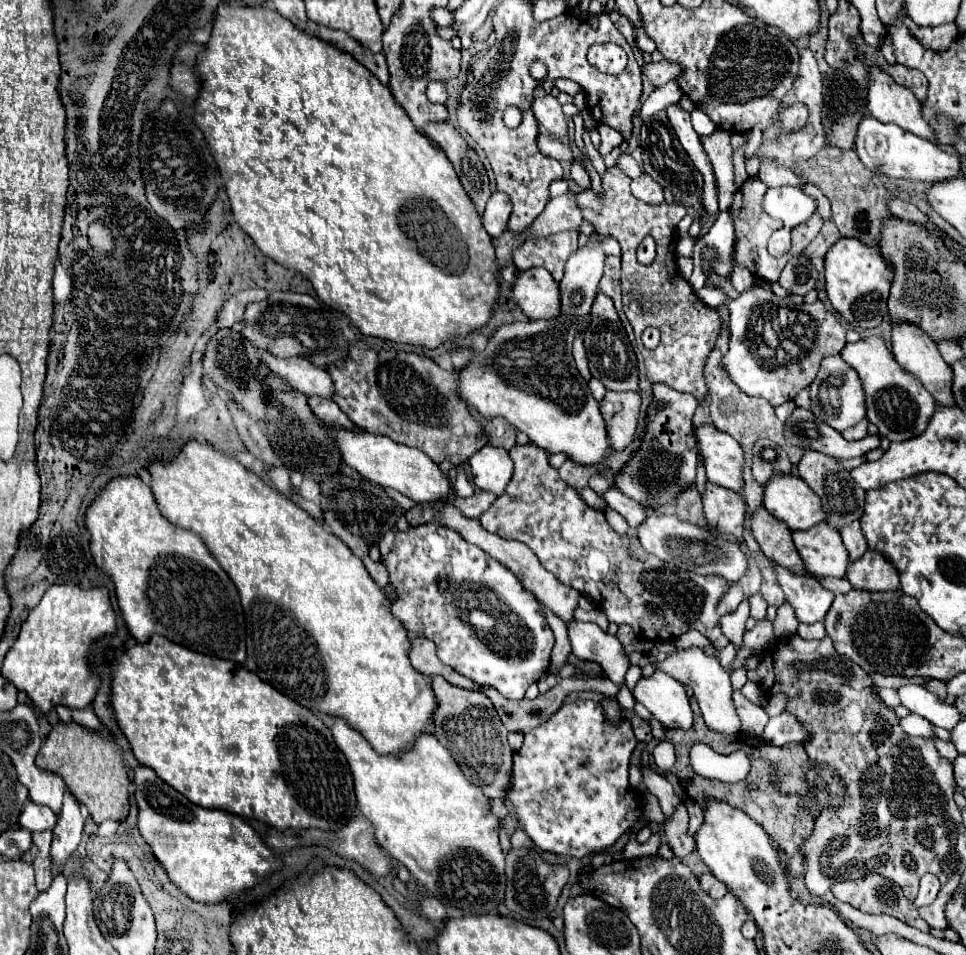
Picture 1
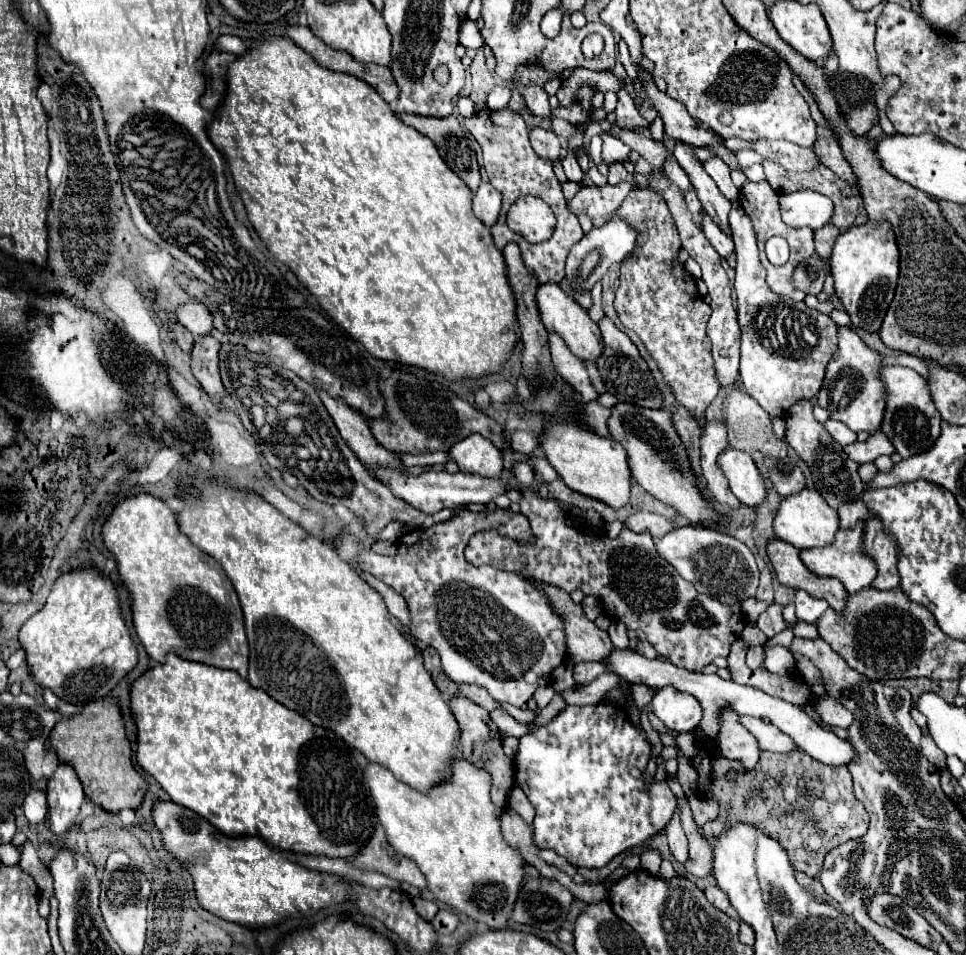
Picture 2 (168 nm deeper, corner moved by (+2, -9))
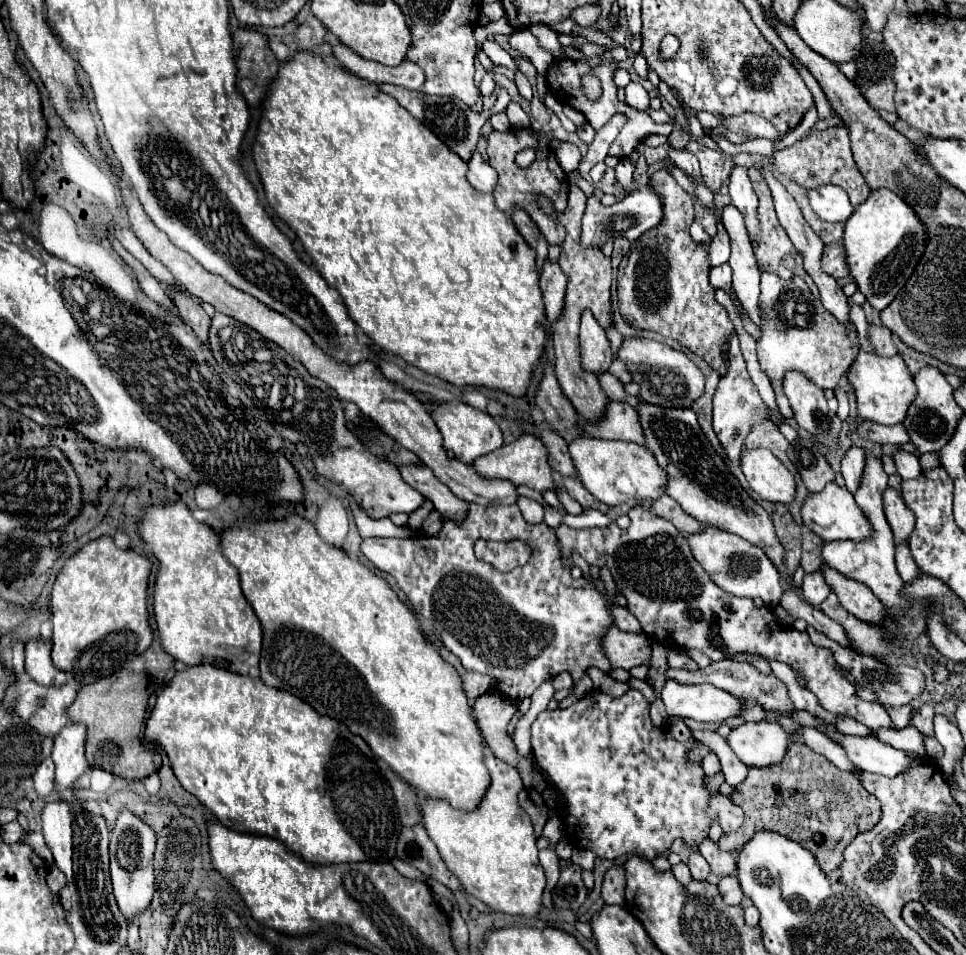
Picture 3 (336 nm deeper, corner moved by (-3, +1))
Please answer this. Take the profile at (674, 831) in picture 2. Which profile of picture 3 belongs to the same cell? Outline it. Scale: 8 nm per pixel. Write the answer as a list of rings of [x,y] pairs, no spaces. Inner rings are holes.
[[[692,852],[692,854],[688,856],[688,862],[686,862],[686,864],[688,864],[688,868],[690,868],[694,880],[706,880],[710,868],[708,868],[708,864],[706,864],[706,860],[704,860],[702,854]]]

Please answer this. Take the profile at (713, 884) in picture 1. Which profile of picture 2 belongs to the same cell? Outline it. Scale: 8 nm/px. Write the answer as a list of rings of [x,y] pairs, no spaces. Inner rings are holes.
[[[709,886],[709,888],[705,890],[705,896],[707,896],[707,900],[709,900],[713,906],[717,906],[717,908],[723,910],[723,912],[729,908],[729,898],[727,898],[727,894],[725,894],[721,888]]]

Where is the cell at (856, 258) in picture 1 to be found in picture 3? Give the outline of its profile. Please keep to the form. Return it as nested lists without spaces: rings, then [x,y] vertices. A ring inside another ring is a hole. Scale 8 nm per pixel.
[[[878,188],[870,192],[868,200],[860,204],[844,224],[844,248],[846,264],[850,276],[854,278],[858,290],[866,296],[866,302],[882,312],[902,290],[918,256],[922,256],[924,246],[924,228],[916,220],[914,212],[888,188]]]

